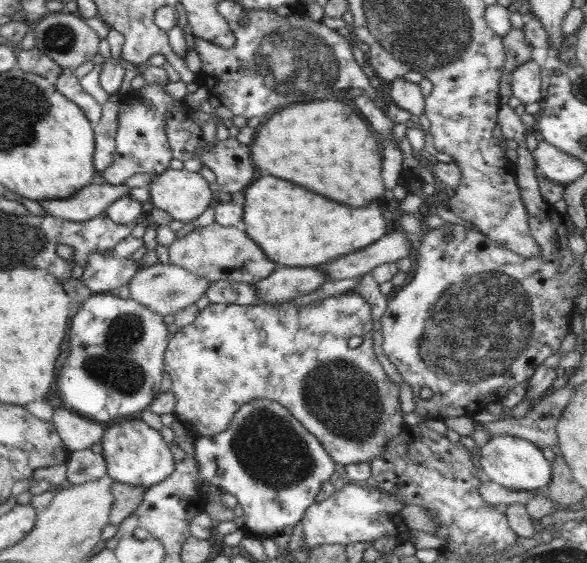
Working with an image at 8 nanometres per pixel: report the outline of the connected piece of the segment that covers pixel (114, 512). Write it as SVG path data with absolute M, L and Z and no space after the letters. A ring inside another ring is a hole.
M114 481L110 485L110 494L114 496L112 510L110 511L110 523L117 526L126 517L130 516L142 502L146 488L142 486L132 486L132 484L122 484Z

